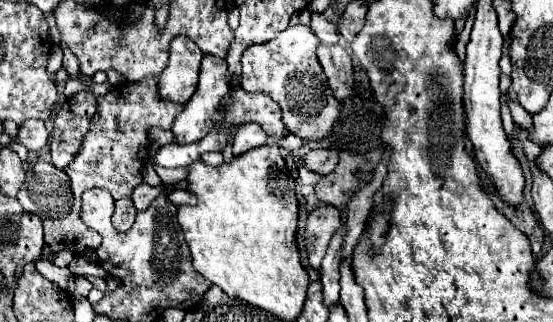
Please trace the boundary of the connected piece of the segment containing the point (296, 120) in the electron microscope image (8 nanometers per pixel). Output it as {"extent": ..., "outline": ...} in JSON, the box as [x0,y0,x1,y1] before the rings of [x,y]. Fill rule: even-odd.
{"extent":[241,24,341,140],"outline":[[[295,24],[283,30],[271,42],[249,46],[241,56],[243,60],[241,86],[249,92],[269,94],[281,106],[283,120],[285,126],[289,126],[289,132],[309,140],[321,140],[323,136],[327,136],[335,120],[339,118],[341,110],[341,104],[333,98],[327,82],[323,80],[325,74],[317,60],[317,46],[319,38],[313,32],[313,28]]]}

